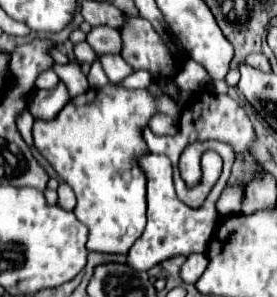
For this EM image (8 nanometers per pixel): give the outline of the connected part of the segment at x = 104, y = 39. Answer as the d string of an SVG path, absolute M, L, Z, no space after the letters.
M96 25L86 33L86 43L98 53L120 53L120 35L108 25Z

